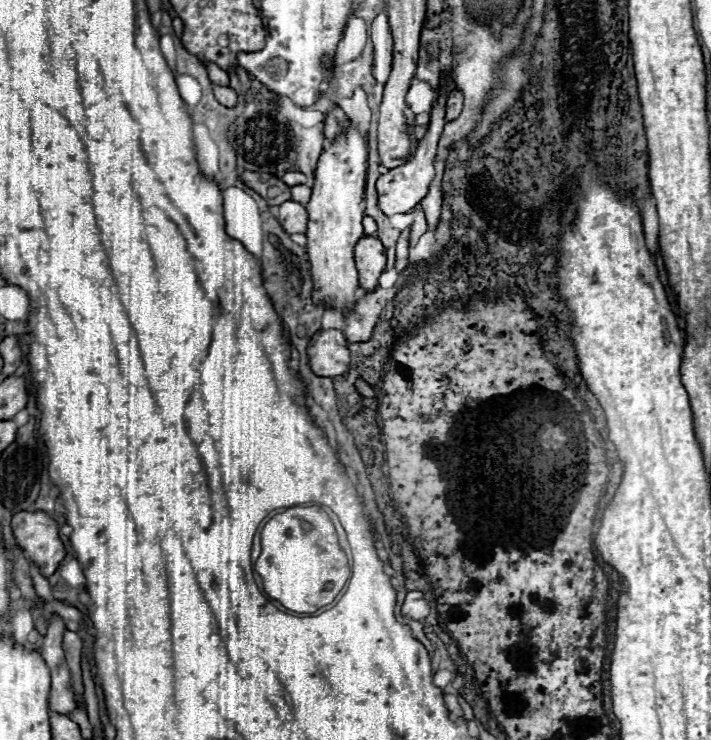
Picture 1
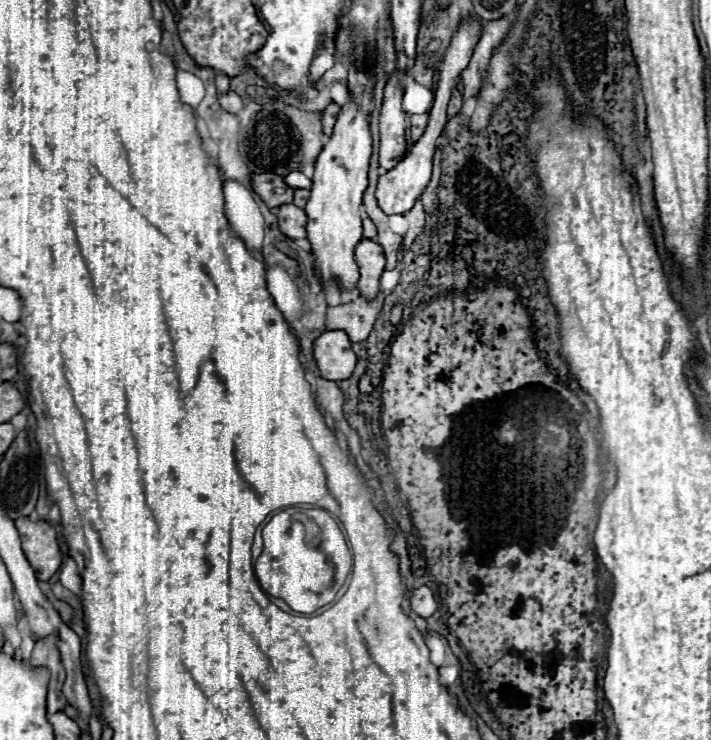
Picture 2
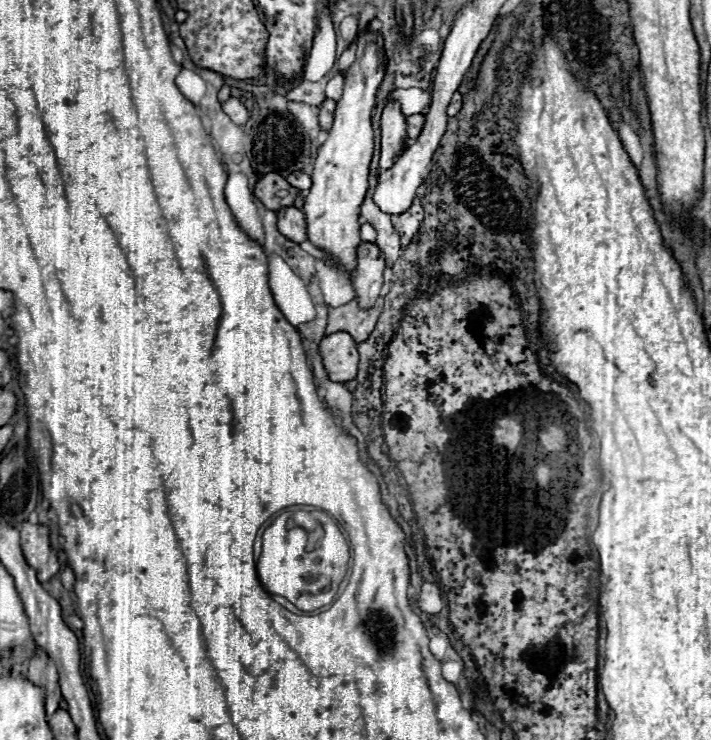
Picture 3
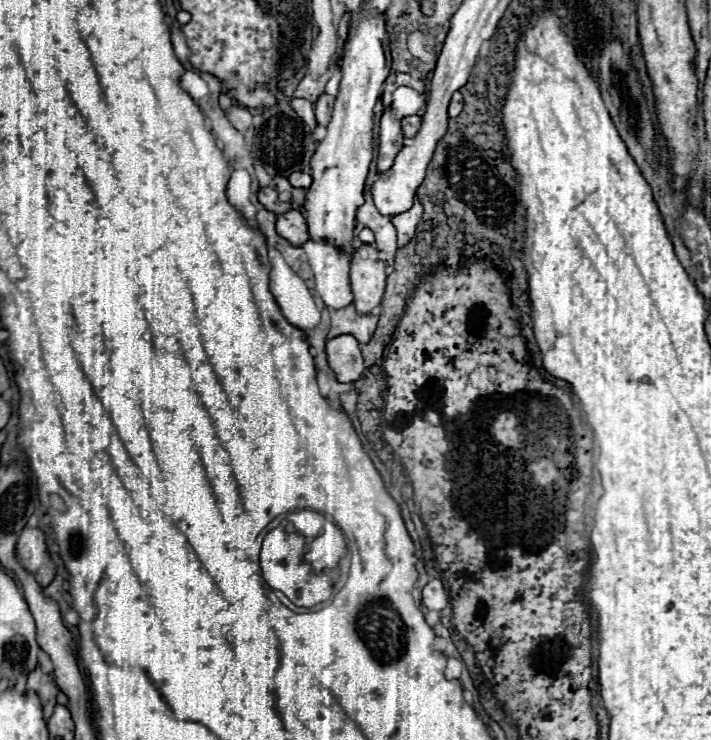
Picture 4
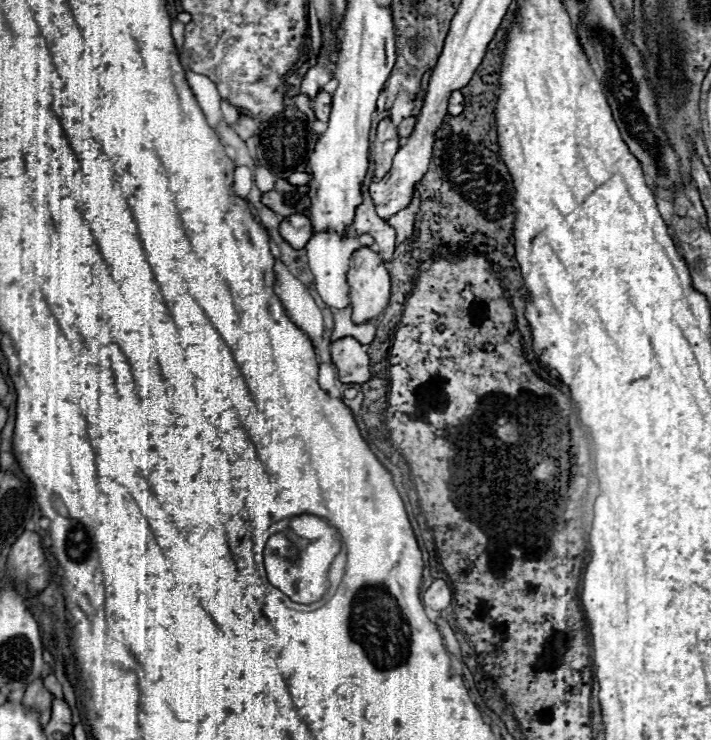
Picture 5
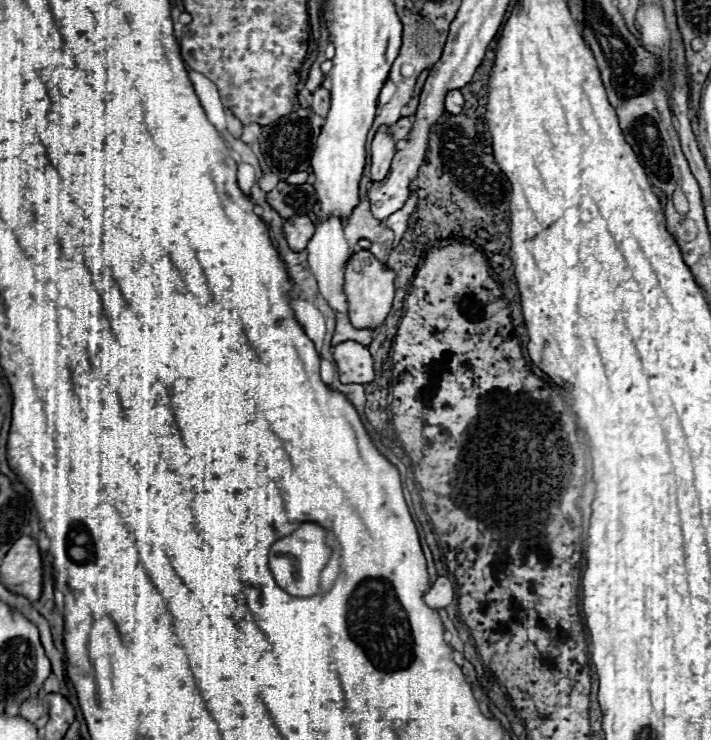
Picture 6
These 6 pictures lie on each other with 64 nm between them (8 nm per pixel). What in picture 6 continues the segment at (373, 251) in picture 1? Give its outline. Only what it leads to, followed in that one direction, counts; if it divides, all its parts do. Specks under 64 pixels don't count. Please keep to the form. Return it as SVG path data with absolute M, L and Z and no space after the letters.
M368 250L356 252L348 264L346 264L346 272L344 272L344 294L348 298L348 316L354 328L380 328L386 320L386 316L390 314L392 308L392 300L394 300L394 278L396 274L386 268L386 264L378 262Z

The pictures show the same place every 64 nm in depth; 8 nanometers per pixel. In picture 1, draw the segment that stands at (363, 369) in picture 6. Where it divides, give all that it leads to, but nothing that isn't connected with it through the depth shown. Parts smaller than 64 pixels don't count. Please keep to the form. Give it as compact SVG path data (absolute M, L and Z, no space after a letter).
M320 330L308 346L308 358L314 374L334 378L350 370L350 350L342 330Z

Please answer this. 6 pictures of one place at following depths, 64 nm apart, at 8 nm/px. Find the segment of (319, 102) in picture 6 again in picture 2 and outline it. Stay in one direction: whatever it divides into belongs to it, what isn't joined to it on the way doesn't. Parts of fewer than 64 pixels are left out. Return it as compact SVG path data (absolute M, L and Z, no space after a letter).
M330 102L324 112L322 112L322 128L324 128L324 134L332 134L332 128L334 128L334 122L336 122L336 116L340 112L340 106L336 102Z

